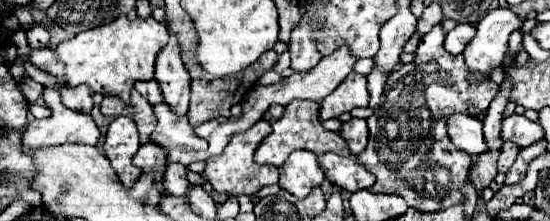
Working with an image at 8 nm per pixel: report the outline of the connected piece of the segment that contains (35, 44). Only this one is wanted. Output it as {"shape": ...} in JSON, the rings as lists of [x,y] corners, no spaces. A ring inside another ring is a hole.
{"shape":[[[33,27],[27,33],[27,41],[31,49],[43,49],[49,45],[49,31],[45,27]]]}

